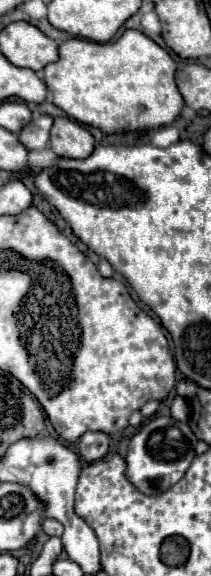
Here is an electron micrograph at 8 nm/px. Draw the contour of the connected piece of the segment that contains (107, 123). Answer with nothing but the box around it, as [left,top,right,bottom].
[43,30,183,134]

